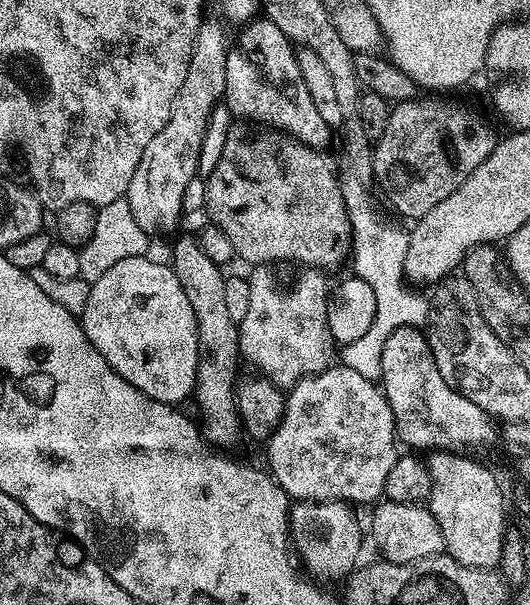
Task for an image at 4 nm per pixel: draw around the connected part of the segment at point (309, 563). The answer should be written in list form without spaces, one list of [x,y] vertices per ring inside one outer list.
[[[299,500],[291,506],[291,545],[302,569],[312,579],[346,579],[356,569],[365,530],[359,527],[359,518],[351,510],[354,509],[348,503],[338,500]]]

